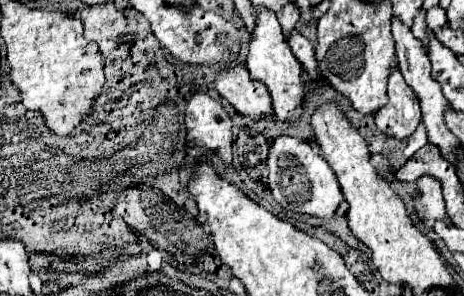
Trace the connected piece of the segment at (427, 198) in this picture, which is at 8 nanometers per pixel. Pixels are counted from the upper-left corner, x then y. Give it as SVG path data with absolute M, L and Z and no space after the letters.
M424 176L424 178L418 178L416 184L418 184L418 190L422 192L422 198L416 200L414 210L426 222L426 226L432 228L434 220L448 218L448 214L444 210L444 198L440 192L440 182L436 178Z

